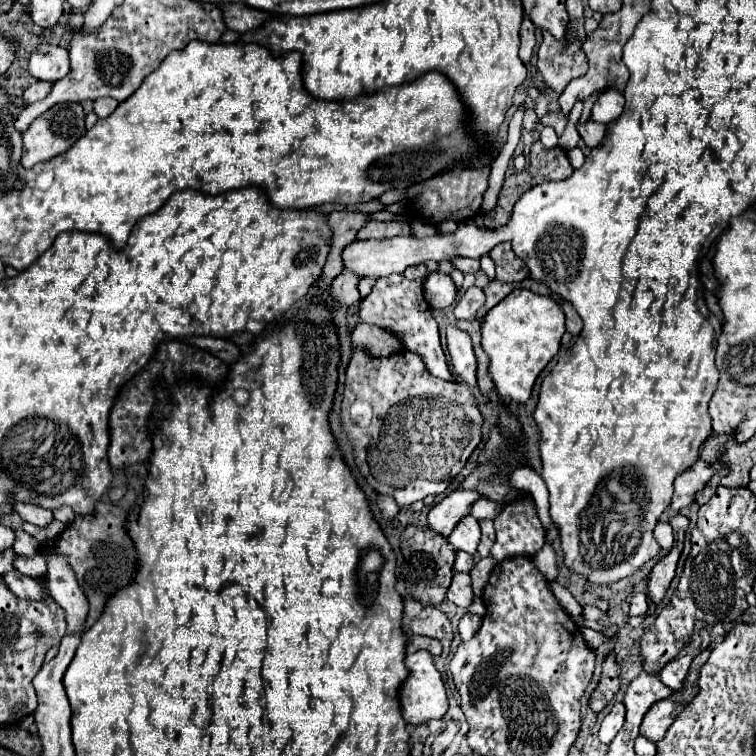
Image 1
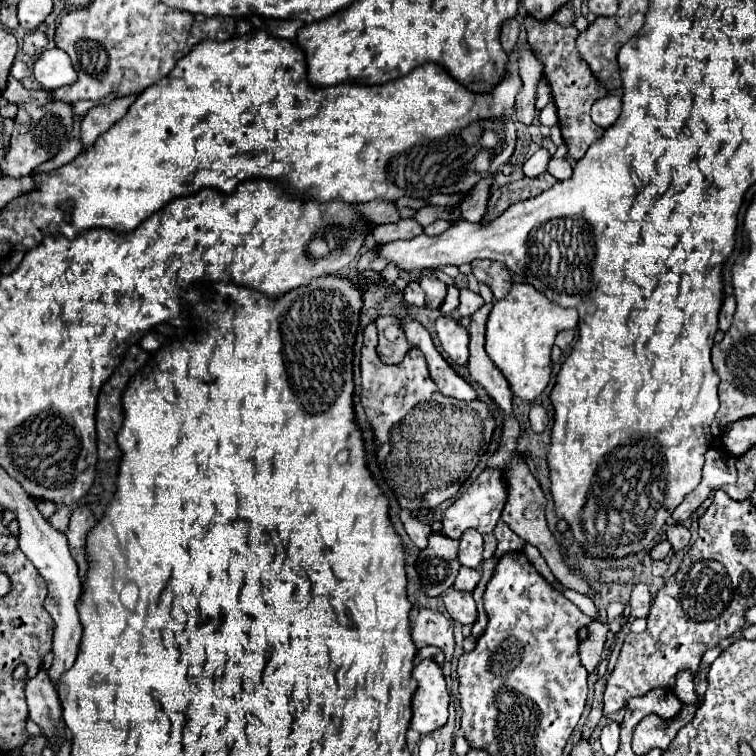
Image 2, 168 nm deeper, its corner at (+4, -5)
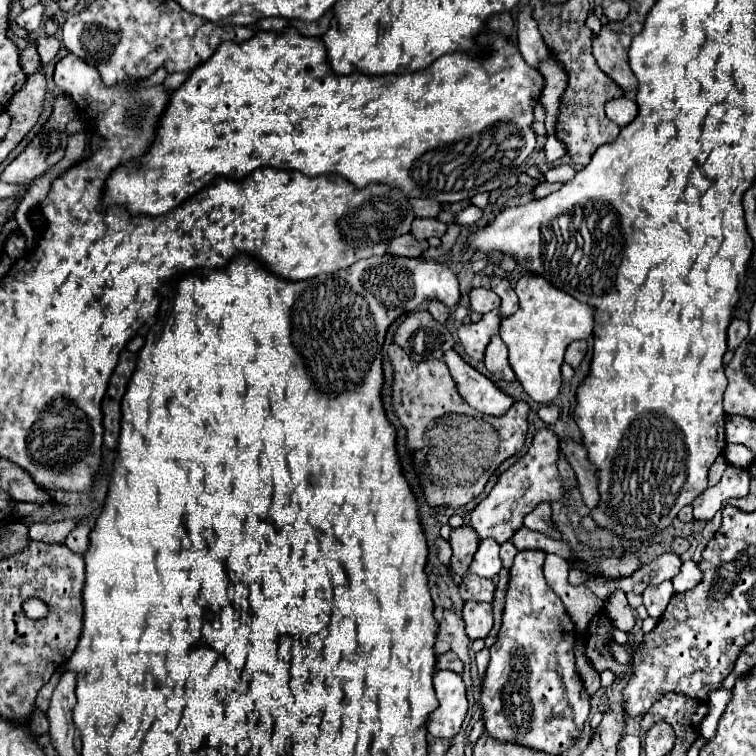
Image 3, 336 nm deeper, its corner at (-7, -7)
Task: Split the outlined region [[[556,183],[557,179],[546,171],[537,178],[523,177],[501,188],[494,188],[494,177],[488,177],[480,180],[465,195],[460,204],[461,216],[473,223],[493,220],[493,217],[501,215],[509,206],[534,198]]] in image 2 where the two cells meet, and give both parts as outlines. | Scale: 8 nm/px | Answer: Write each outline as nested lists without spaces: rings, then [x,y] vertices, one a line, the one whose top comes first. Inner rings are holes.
[[[545,171],[537,178],[523,177],[521,180],[509,182],[501,188],[493,188],[482,221],[493,220],[493,217],[501,215],[509,206],[525,199],[534,198],[544,190],[552,188],[556,183],[557,179]]]
[[[494,177],[480,180],[470,192],[468,192],[460,204],[461,216],[468,222],[482,222],[486,214],[486,208],[493,191]]]

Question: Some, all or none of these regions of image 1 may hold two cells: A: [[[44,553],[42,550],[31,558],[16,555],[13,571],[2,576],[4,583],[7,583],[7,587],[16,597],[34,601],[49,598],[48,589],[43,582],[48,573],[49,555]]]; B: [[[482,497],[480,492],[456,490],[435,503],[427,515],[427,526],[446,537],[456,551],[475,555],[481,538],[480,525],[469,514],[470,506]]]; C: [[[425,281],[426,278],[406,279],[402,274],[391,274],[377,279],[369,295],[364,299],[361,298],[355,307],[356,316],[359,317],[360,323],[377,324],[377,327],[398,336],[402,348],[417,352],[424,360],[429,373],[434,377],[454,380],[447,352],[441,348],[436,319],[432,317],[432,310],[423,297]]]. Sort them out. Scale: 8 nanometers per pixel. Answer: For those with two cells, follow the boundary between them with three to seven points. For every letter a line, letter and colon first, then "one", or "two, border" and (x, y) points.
A: two, border (13, 568), (28, 576), (42, 580)
B: two, border (469, 515), (467, 514), (452, 529), (447, 538)
C: one

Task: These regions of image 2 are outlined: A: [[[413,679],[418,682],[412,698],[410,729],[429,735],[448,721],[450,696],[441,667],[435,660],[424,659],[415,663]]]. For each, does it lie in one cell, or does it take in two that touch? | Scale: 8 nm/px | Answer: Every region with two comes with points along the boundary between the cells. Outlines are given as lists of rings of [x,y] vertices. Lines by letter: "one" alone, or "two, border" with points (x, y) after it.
A: one

